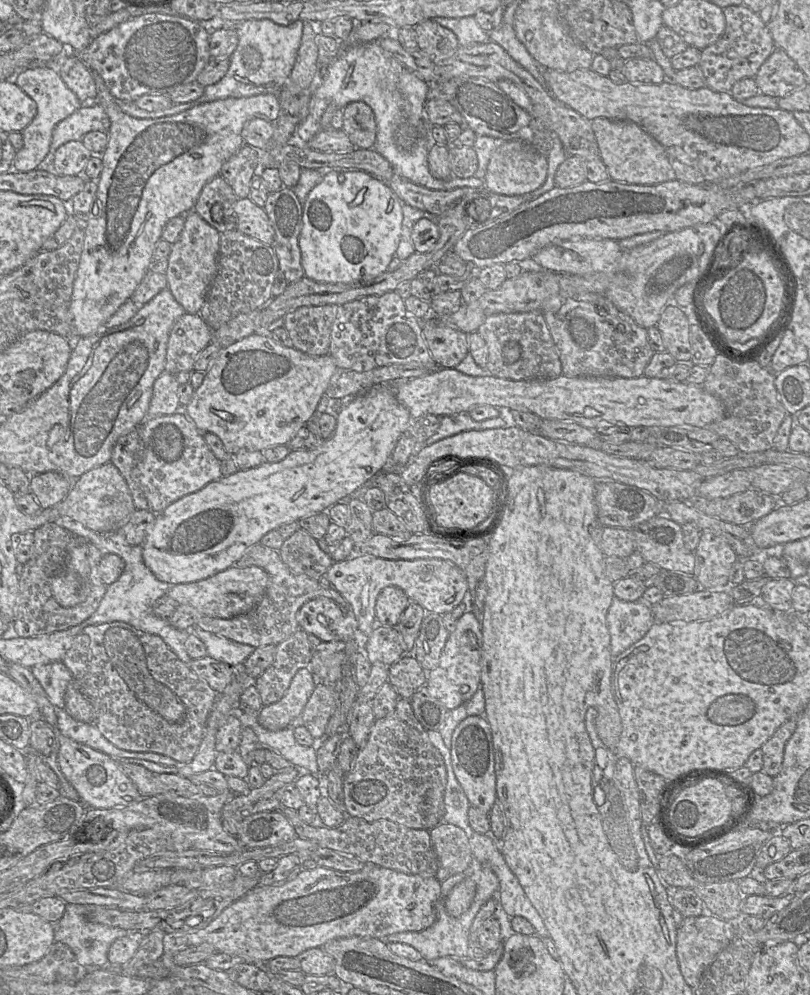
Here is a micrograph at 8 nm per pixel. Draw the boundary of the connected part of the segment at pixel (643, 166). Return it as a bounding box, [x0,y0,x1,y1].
[591,117,676,185]

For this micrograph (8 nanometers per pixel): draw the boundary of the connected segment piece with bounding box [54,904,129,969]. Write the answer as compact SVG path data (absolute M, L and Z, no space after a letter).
M66 904L63 917L54 924L55 942L66 944L76 956L77 961L89 969L100 969L108 965L108 950L111 944L129 933L121 928L91 922L90 913L96 908L96 905Z

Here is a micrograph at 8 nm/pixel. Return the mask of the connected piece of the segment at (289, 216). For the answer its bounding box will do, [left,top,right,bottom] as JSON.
[264,186,305,284]

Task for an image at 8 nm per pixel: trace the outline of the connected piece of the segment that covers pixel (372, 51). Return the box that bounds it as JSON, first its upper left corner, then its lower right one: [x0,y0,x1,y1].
[295,41,484,190]

